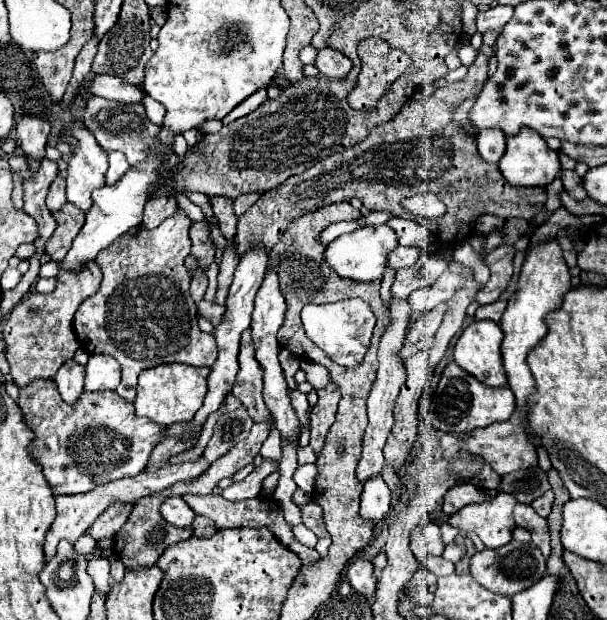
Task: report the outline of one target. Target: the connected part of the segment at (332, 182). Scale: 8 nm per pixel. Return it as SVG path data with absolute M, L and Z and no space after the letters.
M478 52L462 80L438 88L422 102L410 100L392 120L374 126L372 132L356 146L346 152L332 154L308 168L304 174L288 178L280 188L264 192L258 202L238 218L238 256L254 244L262 244L270 250L280 240L280 232L284 232L284 228L298 216L350 198L360 198L370 210L386 210L394 216L426 224L424 216L410 214L402 202L414 194L430 192L446 206L446 214L434 220L434 228L440 240L450 244L466 240L480 214L489 213L505 220L532 220L536 208L546 202L546 188L520 188L508 184L496 164L482 160L474 136L454 124L454 110L464 100L476 98L486 78L488 58Z

